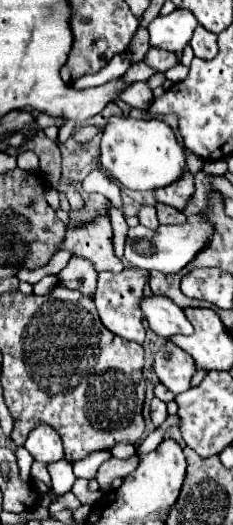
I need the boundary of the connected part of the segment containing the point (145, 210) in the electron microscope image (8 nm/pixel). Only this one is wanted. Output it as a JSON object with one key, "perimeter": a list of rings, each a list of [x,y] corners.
{"perimeter":[[[140,207],[138,219],[140,219],[140,225],[144,225],[148,229],[156,229],[158,227],[158,217],[156,217],[156,209],[154,207]]]}

